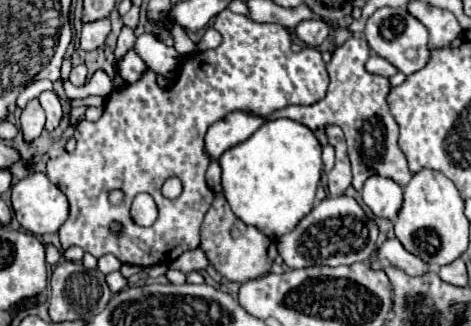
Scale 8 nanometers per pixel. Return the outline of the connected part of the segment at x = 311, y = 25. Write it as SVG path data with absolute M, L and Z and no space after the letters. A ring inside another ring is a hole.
M302 20L296 26L296 36L308 46L320 46L330 32L332 32L332 26L326 20Z

